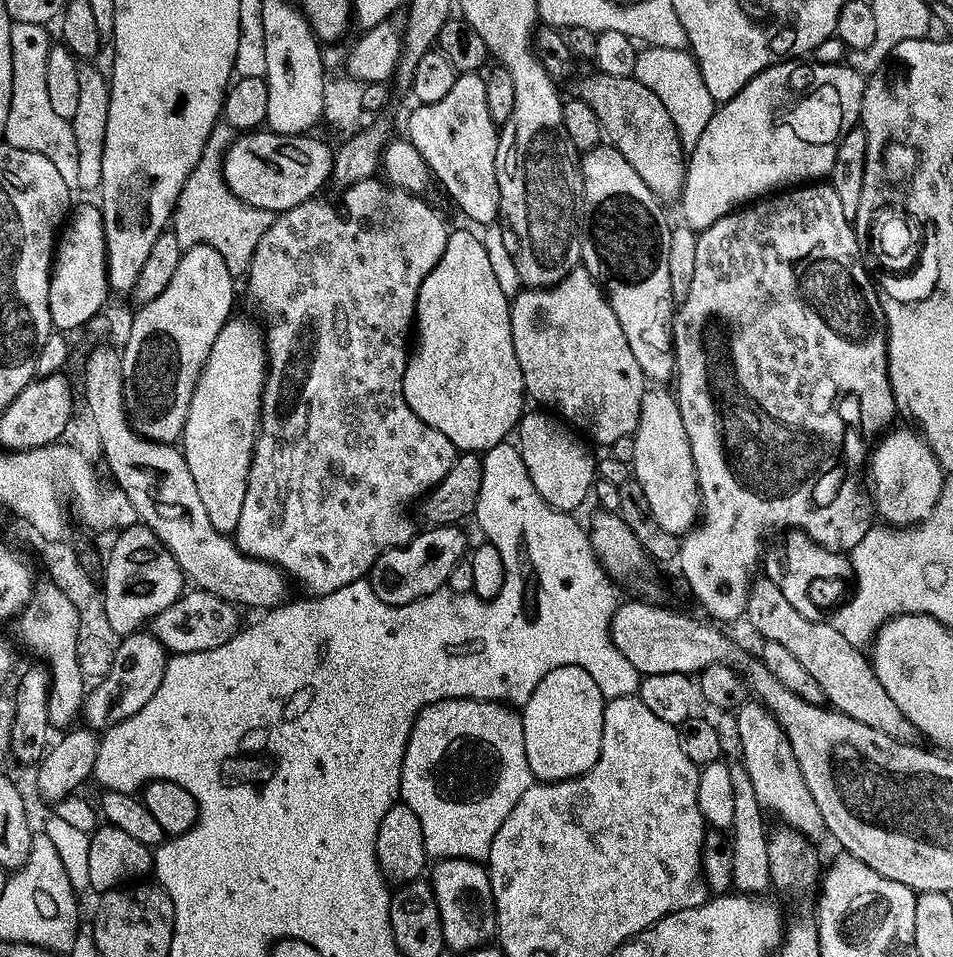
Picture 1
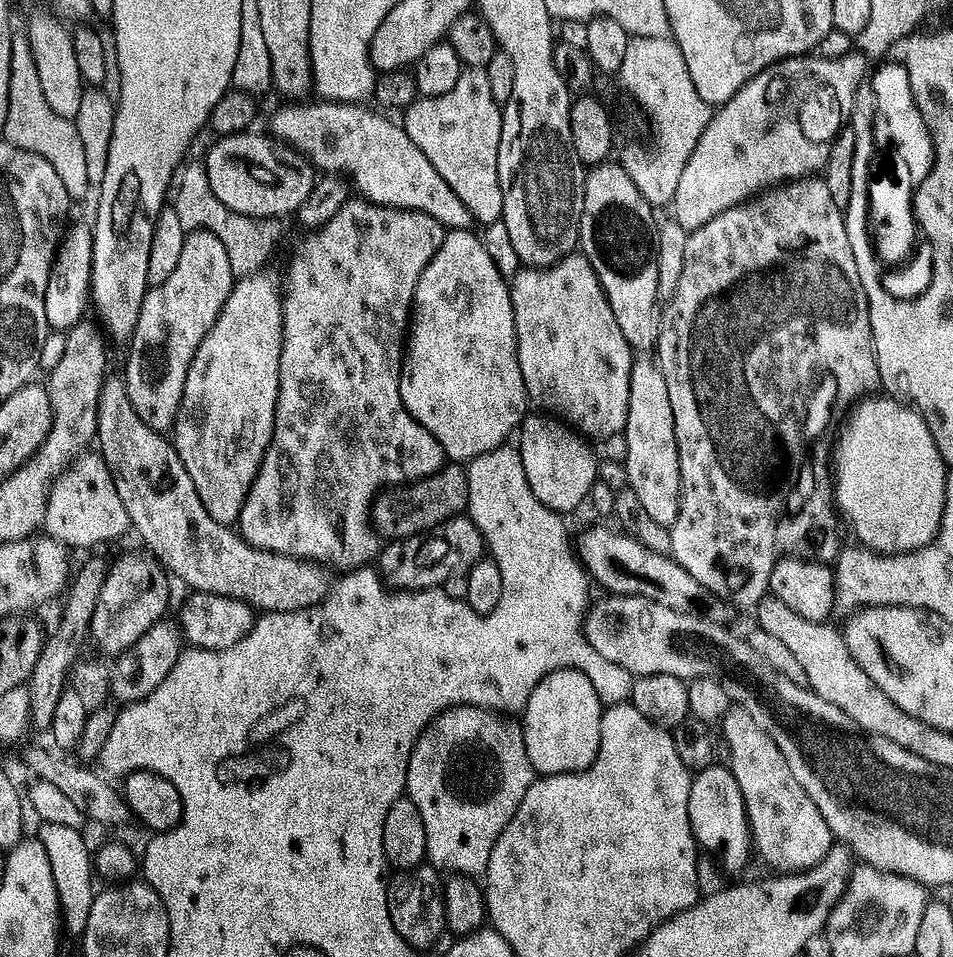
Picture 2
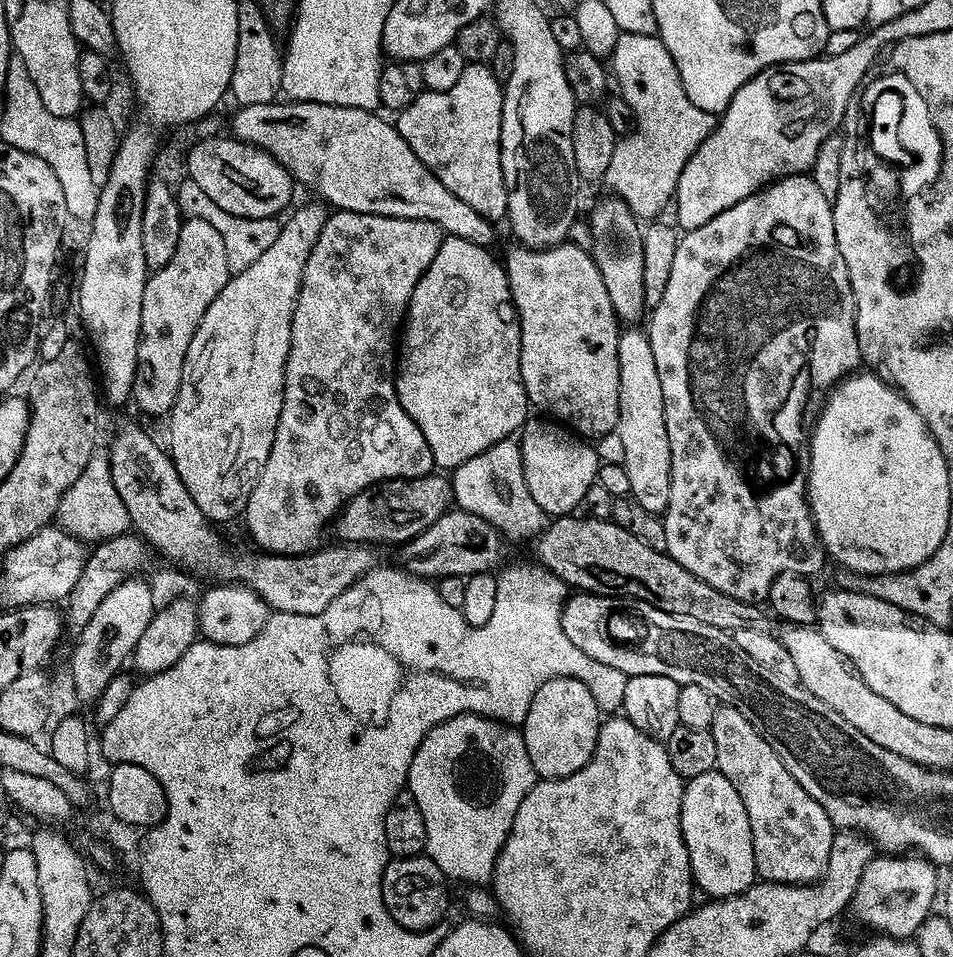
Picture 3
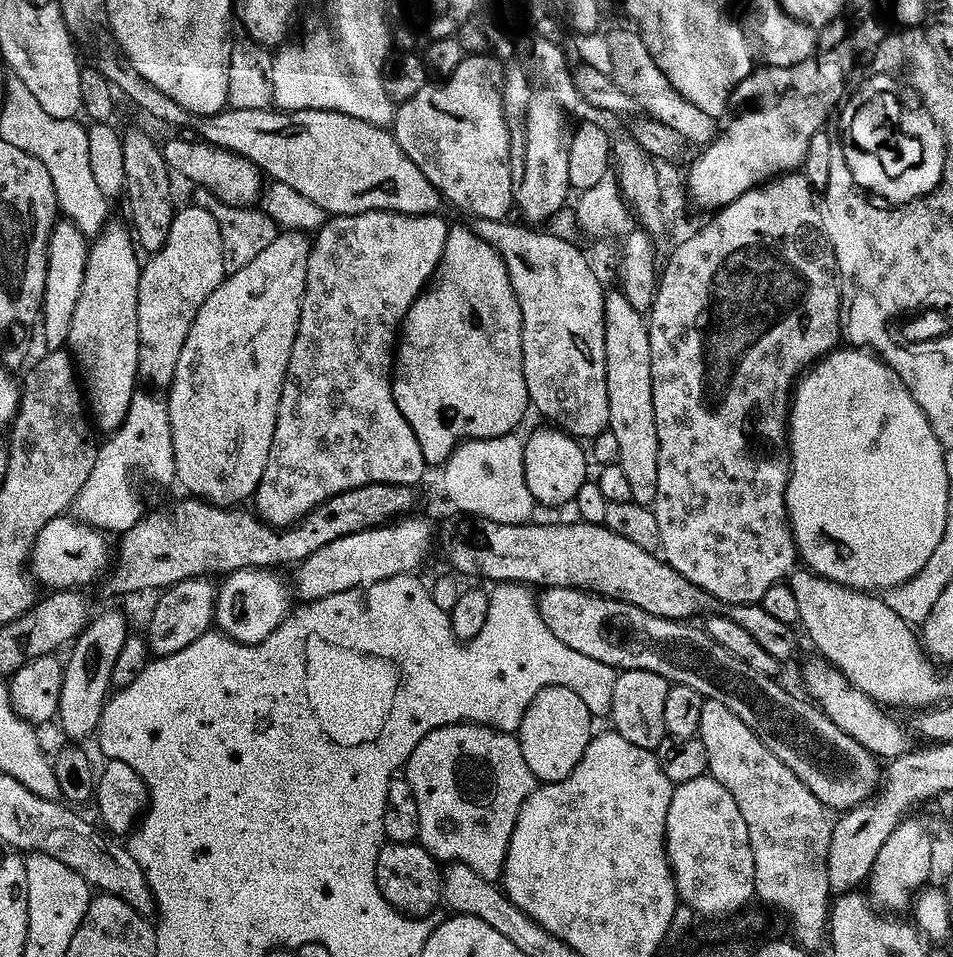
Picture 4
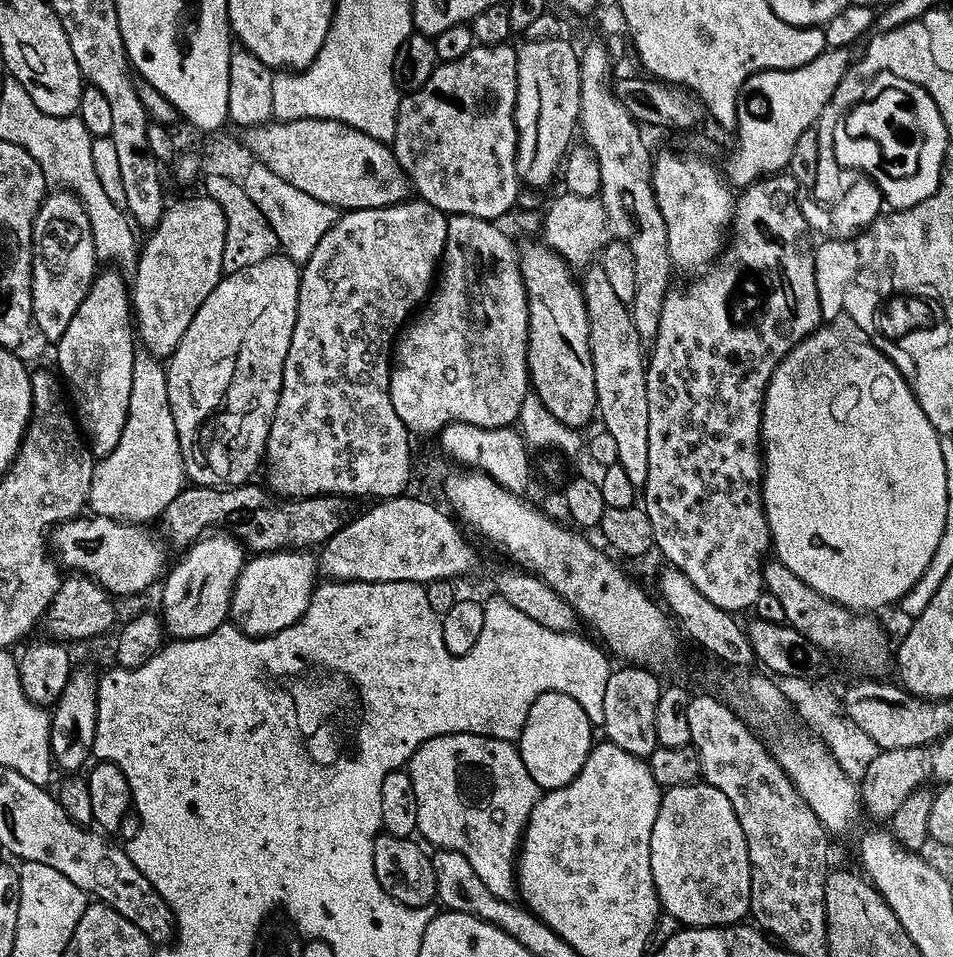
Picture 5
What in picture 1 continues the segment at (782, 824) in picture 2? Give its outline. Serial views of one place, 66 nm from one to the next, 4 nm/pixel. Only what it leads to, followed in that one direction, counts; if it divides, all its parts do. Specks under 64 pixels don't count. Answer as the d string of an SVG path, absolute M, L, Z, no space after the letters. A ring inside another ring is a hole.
M752 703L741 707L735 713L737 714L735 735L740 741L742 763L748 769L750 782L754 782L754 794L758 794L758 802L769 813L780 812L781 818L784 819L781 821L797 831L806 834L823 833L824 819L818 810L818 802L814 802L806 786L802 770L792 753L792 746L784 735L784 729L763 704Z

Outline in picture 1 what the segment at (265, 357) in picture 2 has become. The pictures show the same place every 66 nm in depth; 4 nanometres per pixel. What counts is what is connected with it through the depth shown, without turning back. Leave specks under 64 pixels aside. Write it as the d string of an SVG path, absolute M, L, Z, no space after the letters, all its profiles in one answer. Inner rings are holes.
M229 319L222 326L218 338L204 363L204 369L196 380L194 394L190 398L190 410L186 414L182 451L186 466L190 466L190 475L194 477L194 486L202 498L202 507L210 517L210 526L225 534L235 533L238 518L242 518L242 502L246 502L246 486L250 478L252 454L256 450L258 435L258 417L264 398L266 379L266 346L254 332L252 325L244 320Z

